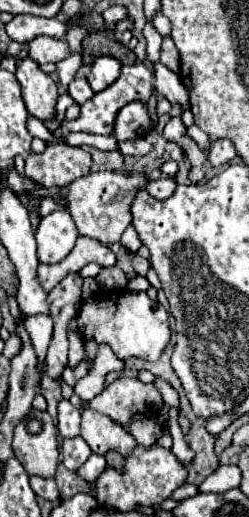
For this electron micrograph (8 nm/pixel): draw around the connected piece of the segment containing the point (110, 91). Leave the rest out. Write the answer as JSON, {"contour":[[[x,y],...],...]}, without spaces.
{"contour":[[[135,63],[135,65],[123,65],[121,75],[113,85],[107,89],[95,93],[87,103],[81,105],[81,115],[73,121],[67,121],[67,131],[87,131],[87,133],[97,133],[97,135],[111,135],[113,131],[113,121],[117,111],[131,103],[131,101],[141,101],[147,103],[147,99],[153,93],[153,73],[145,63]]]}

